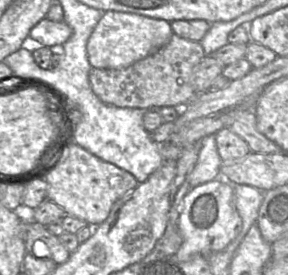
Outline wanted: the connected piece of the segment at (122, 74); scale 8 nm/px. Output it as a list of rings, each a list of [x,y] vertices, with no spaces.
[[[173,33],[170,40],[153,54],[121,69],[91,67],[88,79],[93,92],[105,104],[128,108],[162,108],[167,106],[180,109],[197,94],[191,86],[193,68],[206,56],[200,42],[182,38]]]

